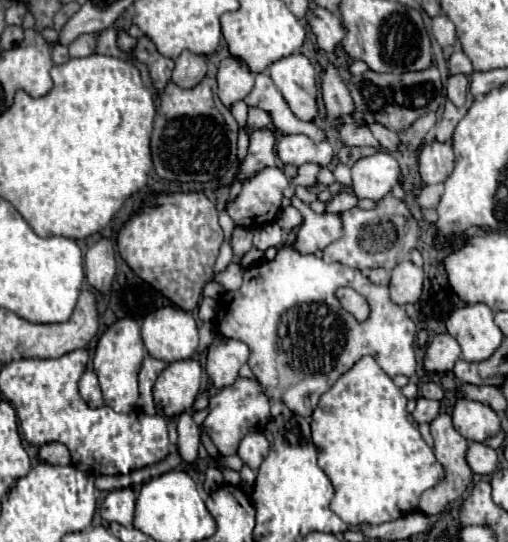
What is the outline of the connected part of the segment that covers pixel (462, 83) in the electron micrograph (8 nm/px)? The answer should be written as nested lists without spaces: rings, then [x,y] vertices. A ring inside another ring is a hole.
[[[456,74],[456,76],[450,76],[448,78],[448,98],[460,108],[464,106],[466,102],[466,94],[468,94],[468,88],[470,88],[470,80],[466,74]]]

